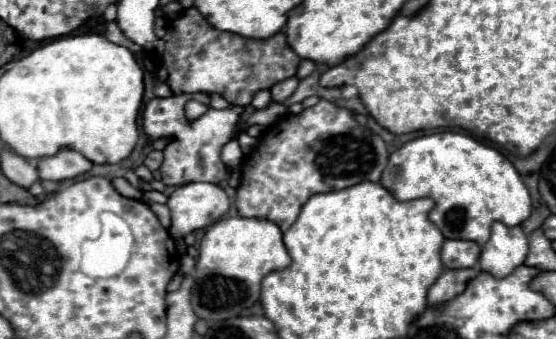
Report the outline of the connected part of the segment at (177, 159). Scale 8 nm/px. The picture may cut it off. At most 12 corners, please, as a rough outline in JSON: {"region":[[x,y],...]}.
{"region":[[205,93],[151,99],[147,139],[163,149],[165,185],[223,183],[223,145],[243,107],[185,117],[185,103]]}

